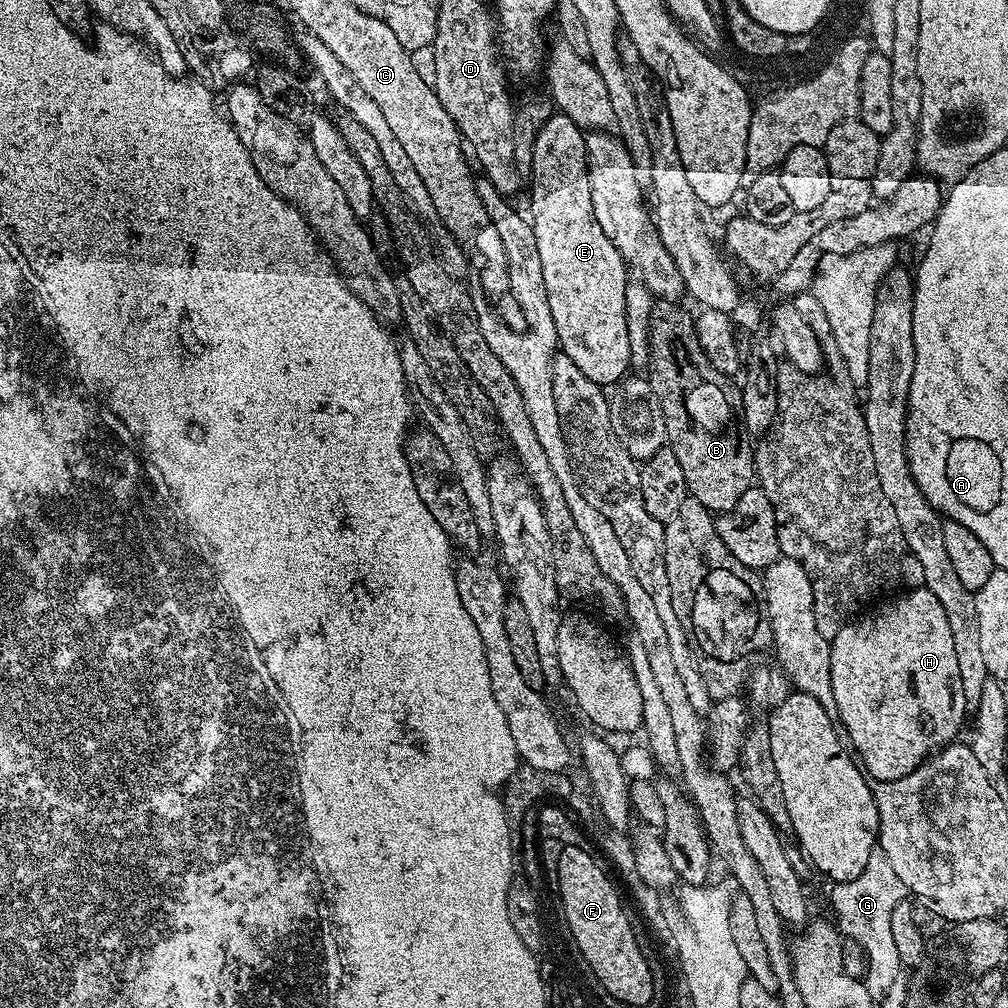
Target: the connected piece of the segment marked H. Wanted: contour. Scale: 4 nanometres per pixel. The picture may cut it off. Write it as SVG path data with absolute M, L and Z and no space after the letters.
M923 586L909 588L877 603L871 610L849 620L846 626L842 626L842 630L838 630L838 634L830 643L832 646L830 650L830 686L834 690L834 702L838 706L838 714L840 715L838 724L851 751L858 757L863 771L873 781L897 780L910 774L915 768L919 768L925 760L939 752L940 749L948 747L959 737L956 735L959 734L960 727L964 724L964 715L969 715L970 709L966 702L966 694L962 690L962 674L958 674L958 653L954 651L954 634L950 634L950 622L942 610L942 602L938 602L938 598L934 598L934 594L930 594L928 588Z

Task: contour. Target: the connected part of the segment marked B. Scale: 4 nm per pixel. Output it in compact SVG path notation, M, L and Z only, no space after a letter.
M657 299L652 305L650 330L648 331L648 367L646 379L662 406L666 418L667 447L678 458L682 474L686 474L688 495L694 497L706 510L713 514L729 512L738 506L738 498L754 486L757 479L753 460L754 440L744 429L741 389L729 377L722 375L708 361L696 333L693 313L683 312L679 303Z

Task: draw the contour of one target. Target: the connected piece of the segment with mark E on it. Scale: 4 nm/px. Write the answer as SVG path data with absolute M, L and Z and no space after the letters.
M553 114L536 131L536 141L532 143L530 223L534 230L534 242L538 242L538 255L542 257L542 282L546 282L546 298L550 302L550 314L554 314L559 351L568 356L570 362L574 362L574 366L590 378L590 382L612 386L625 379L632 361L630 334L626 334L626 286L630 283L630 269L622 254L618 254L614 242L602 234L598 218L594 218L585 135L585 129L579 128L563 114Z

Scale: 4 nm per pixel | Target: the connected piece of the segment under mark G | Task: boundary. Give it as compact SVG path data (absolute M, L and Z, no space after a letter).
M877 850L870 854L866 870L862 870L858 878L841 884L833 883L831 887L832 908L836 911L835 923L847 939L849 936L854 943L860 944L861 950L868 955L868 992L877 1002L883 1001L883 996L895 986L896 979L902 973L898 949L894 946L894 933L890 930L890 914L894 914L894 906L906 898L902 878L894 874L894 866L890 866L886 854Z

